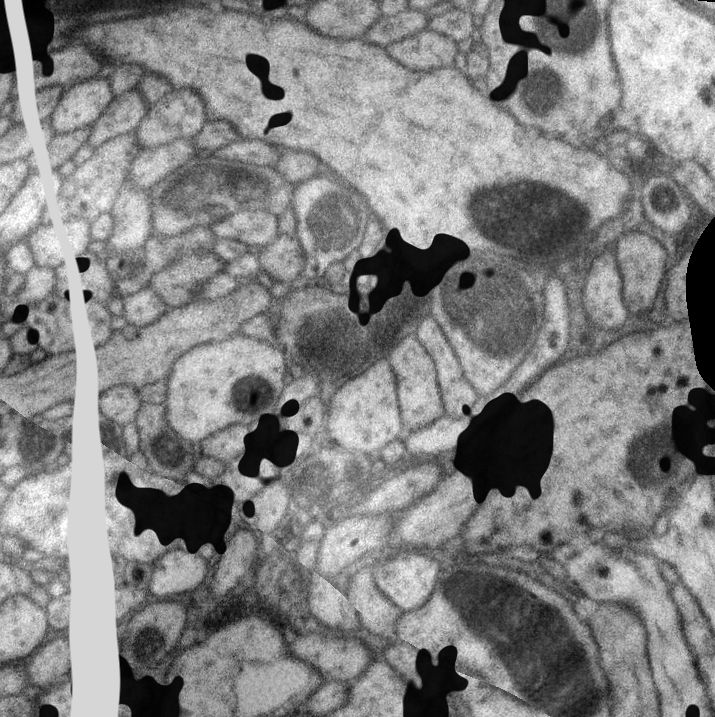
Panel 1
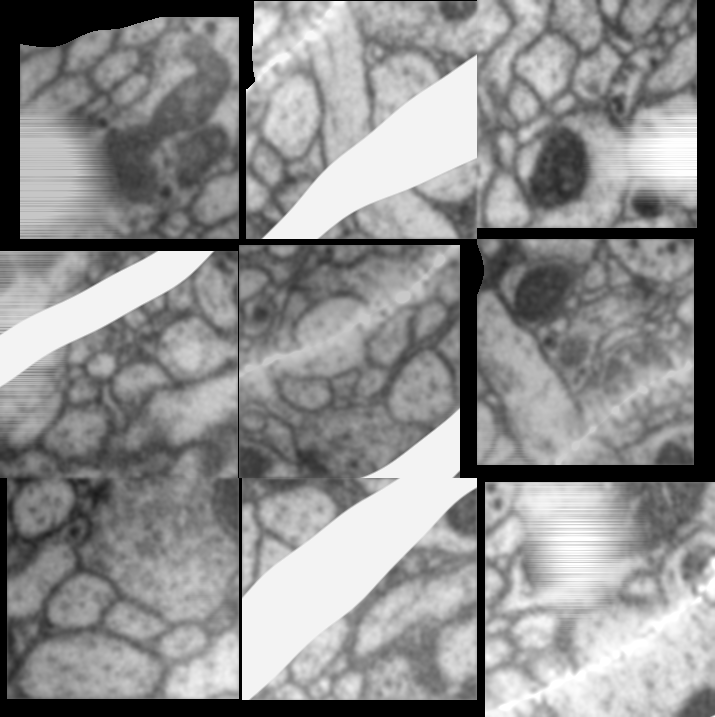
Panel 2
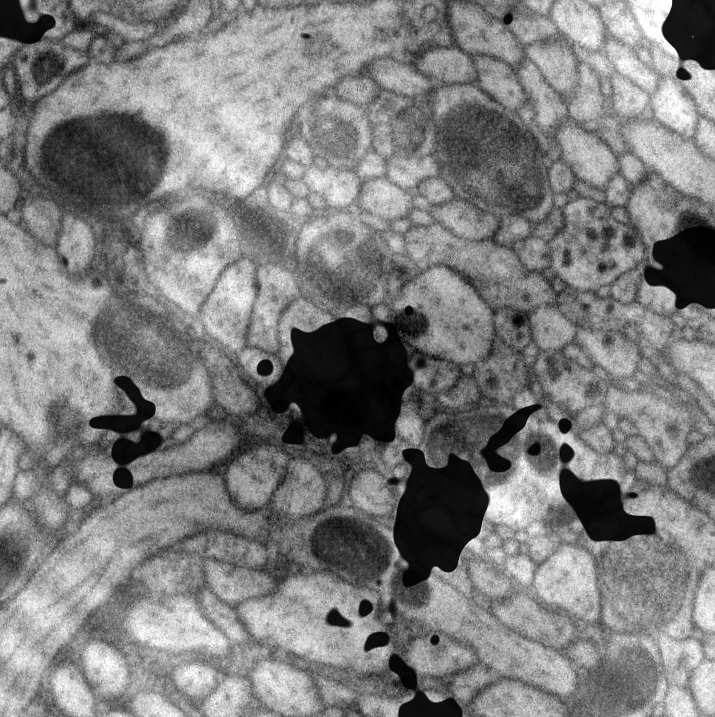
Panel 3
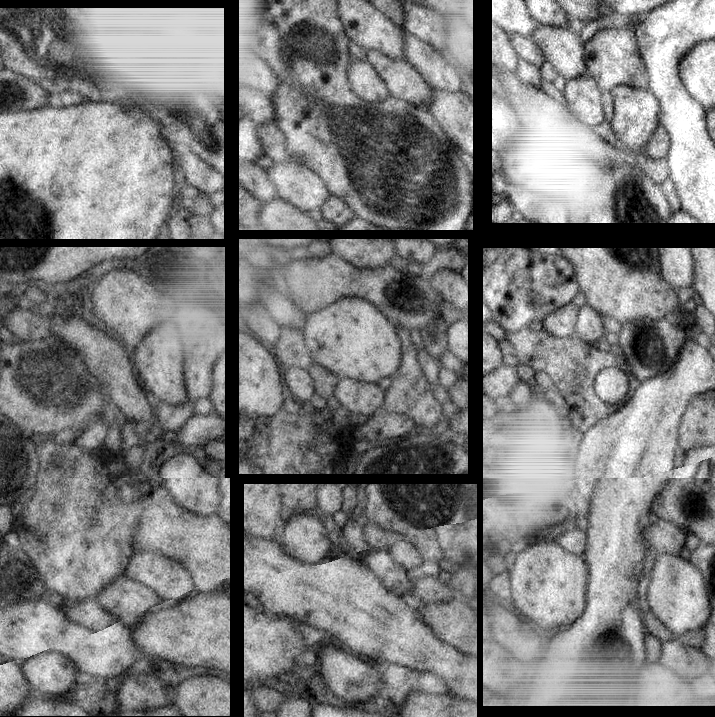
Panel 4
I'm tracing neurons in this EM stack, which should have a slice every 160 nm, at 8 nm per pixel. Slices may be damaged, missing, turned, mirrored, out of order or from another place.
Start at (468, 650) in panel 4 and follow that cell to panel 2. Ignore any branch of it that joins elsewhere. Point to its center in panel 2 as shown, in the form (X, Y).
(81, 431)

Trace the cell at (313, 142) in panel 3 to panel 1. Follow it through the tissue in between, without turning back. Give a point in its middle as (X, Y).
(330, 220)

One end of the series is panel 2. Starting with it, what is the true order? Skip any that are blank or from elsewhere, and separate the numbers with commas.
2, 4, 3, 1

